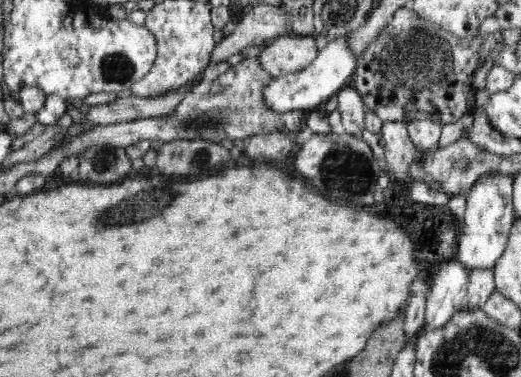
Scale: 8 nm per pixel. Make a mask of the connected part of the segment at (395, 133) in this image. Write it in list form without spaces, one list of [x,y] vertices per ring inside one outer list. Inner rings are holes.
[[[383,121],[382,137],[386,162],[391,170],[391,175],[398,182],[409,178],[409,166],[415,161],[418,149],[413,144],[407,130],[407,123],[402,121]]]

